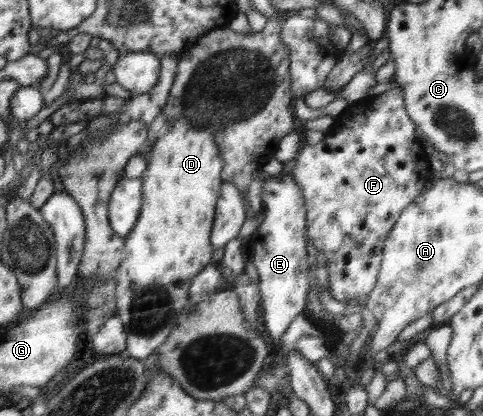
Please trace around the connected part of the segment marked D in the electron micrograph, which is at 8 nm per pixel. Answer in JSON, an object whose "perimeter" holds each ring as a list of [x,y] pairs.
{"perimeter":[[[184,117],[174,119],[172,123],[167,123],[164,131],[154,141],[154,147],[150,151],[150,158],[146,159],[146,169],[142,173],[142,208],[138,220],[130,231],[130,234],[125,238],[124,244],[124,258],[120,262],[120,266],[116,271],[116,311],[117,317],[123,323],[126,331],[126,345],[130,358],[147,360],[154,354],[154,352],[166,341],[166,337],[170,335],[174,326],[177,324],[178,314],[187,306],[189,306],[189,286],[191,281],[198,275],[206,265],[212,264],[212,254],[214,248],[210,244],[210,233],[212,233],[212,225],[214,224],[216,203],[218,200],[220,188],[222,188],[223,180],[221,177],[221,170],[224,168],[224,161],[222,160],[220,149],[214,142],[214,132],[208,128],[203,130],[196,130],[190,125],[190,121]]]}

